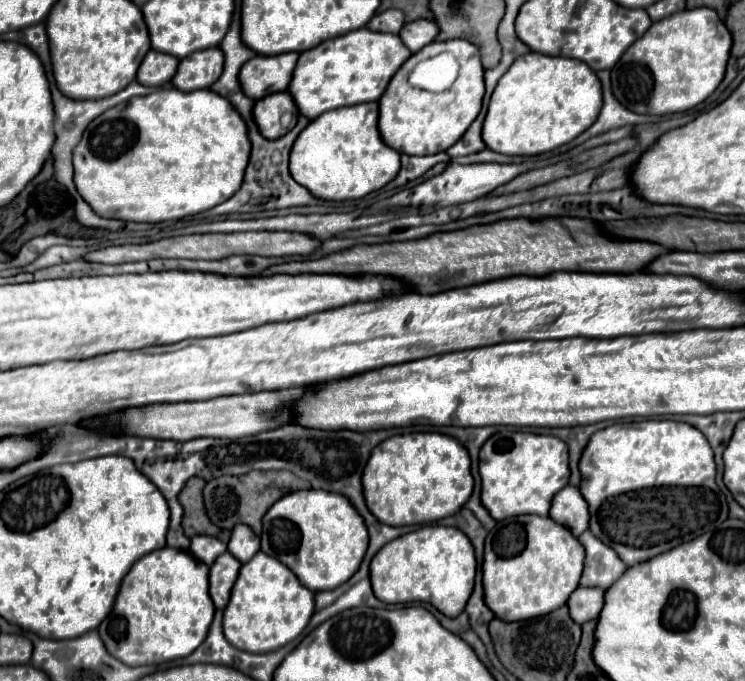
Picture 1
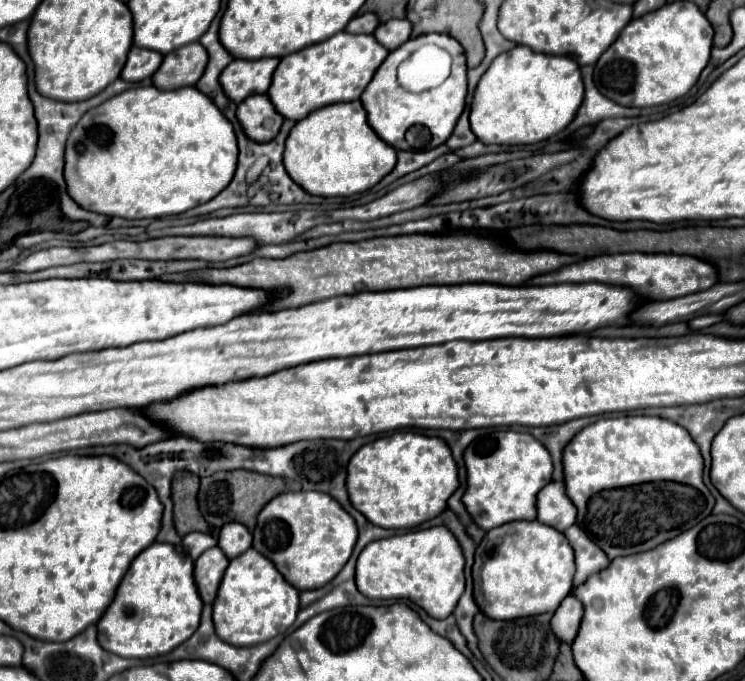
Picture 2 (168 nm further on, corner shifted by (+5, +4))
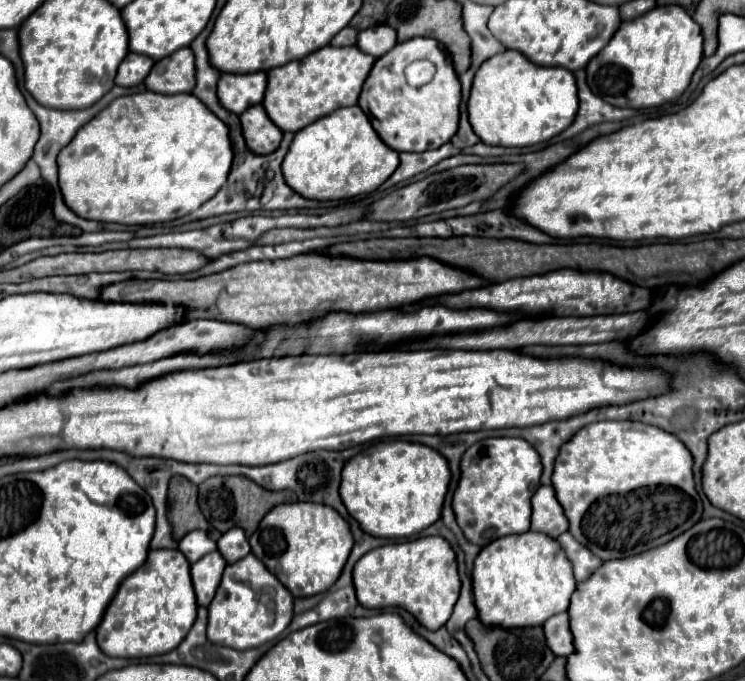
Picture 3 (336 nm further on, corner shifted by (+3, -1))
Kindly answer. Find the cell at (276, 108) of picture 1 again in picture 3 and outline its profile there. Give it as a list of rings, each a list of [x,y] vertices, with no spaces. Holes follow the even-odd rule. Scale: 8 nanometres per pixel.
[[[253,105],[253,109],[247,109],[239,119],[245,143],[255,155],[269,155],[277,149],[281,143],[281,129],[269,121],[263,105]]]

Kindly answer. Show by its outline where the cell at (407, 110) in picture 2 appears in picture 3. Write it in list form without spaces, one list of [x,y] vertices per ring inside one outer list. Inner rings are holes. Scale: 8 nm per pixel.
[[[415,37],[405,43],[397,43],[389,53],[379,57],[365,81],[359,97],[359,105],[369,115],[369,121],[377,135],[395,151],[429,151],[439,149],[451,141],[457,133],[459,123],[459,103],[461,103],[461,81],[453,69],[453,61],[437,41],[427,37]],[[415,59],[431,59],[437,65],[437,73],[429,85],[421,89],[409,87],[403,69]]]

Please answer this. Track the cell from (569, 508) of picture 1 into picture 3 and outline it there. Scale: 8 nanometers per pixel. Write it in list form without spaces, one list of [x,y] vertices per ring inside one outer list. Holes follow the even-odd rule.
[[[543,485],[531,501],[533,513],[531,513],[531,529],[549,533],[549,537],[559,537],[569,529],[569,521],[553,493],[553,487]]]

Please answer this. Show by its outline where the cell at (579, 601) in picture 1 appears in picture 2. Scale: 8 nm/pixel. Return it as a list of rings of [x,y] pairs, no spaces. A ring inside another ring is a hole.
[[[571,594],[561,602],[561,606],[555,610],[553,618],[551,618],[551,630],[555,632],[559,642],[567,642],[571,644],[577,636],[581,618],[583,618],[583,604],[579,600],[575,600]]]

